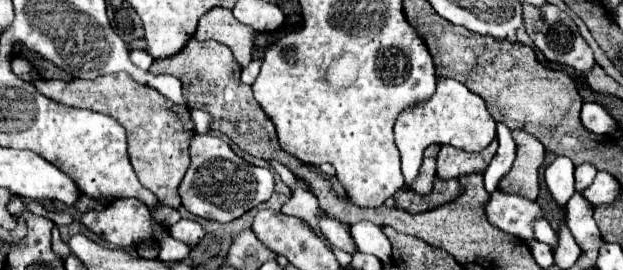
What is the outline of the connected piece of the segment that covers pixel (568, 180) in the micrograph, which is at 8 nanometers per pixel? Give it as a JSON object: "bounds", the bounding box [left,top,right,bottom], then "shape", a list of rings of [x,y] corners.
{"bounds":[545,156,575,206],"shape":[[[557,156],[547,168],[545,168],[545,184],[553,196],[553,200],[559,206],[565,206],[569,198],[575,194],[573,188],[573,162],[565,156]]]}

